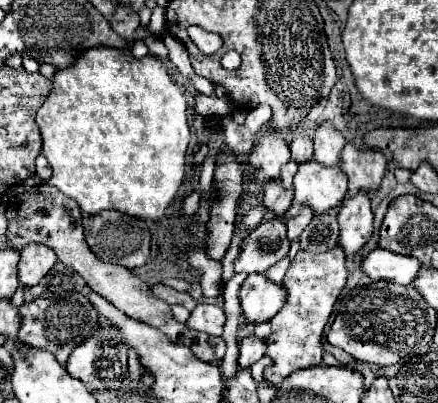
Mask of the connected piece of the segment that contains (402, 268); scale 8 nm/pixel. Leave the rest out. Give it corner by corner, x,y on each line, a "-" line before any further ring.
375,248
361,260
361,270
371,280
387,280
393,284
411,284
421,264
411,256
393,254
383,248

